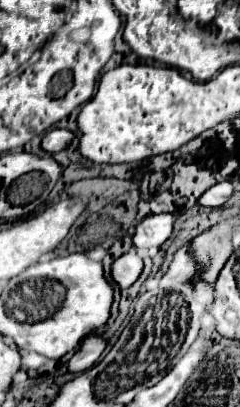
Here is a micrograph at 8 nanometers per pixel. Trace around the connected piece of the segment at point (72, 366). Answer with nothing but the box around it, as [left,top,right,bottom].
[68,338,104,374]

